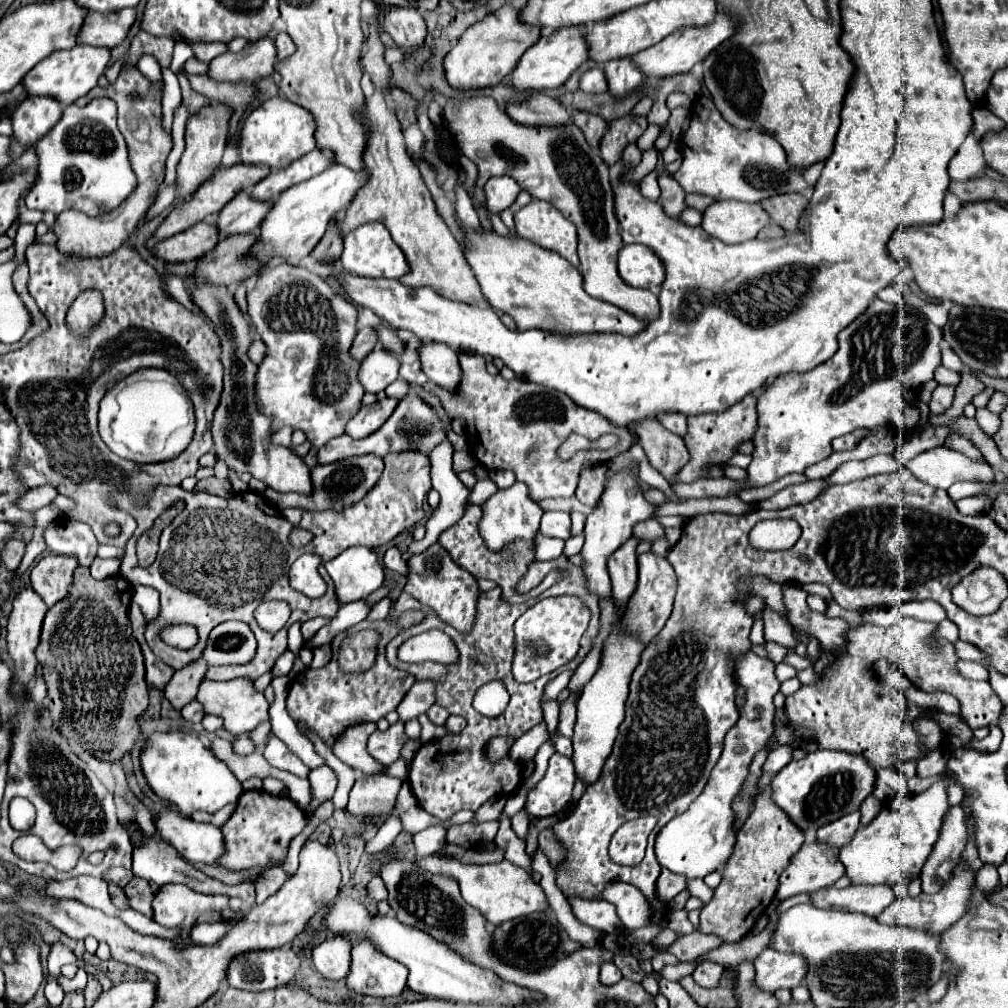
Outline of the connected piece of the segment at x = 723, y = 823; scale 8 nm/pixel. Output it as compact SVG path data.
M749 651L737 665L737 683L745 689L745 705L739 713L737 723L725 735L721 759L713 767L703 793L691 803L685 813L671 819L671 823L667 823L655 839L657 861L673 873L681 873L689 879L703 879L705 875L721 869L733 855L737 821L733 801L743 791L753 757L765 747L765 741L774 732L773 719L776 708L773 698L780 690L780 682L775 677L773 661L757 657Z

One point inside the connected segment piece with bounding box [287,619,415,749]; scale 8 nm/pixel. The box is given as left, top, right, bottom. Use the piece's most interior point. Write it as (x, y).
(327, 701)

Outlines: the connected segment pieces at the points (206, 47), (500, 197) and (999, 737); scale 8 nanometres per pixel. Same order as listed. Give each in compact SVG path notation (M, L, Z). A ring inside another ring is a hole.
M189 43L189 45L193 49L193 53L195 53L195 57L199 61L205 61L205 63L209 63L213 57L227 51L225 43Z
M501 175L501 177L491 177L485 183L485 195L487 195L487 205L493 213L501 213L503 209L511 207L515 197L519 195L521 187L519 183L515 183L513 177Z
M991 725L989 727L991 733L985 737L985 739L977 739L977 737L971 737L967 747L969 749L975 749L975 751L983 751L983 753L995 753L1003 741L1003 733L997 725Z

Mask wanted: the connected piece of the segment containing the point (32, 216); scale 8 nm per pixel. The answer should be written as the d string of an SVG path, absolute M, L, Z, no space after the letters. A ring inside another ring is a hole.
M23 203L20 206L20 211L19 211L19 226L22 225L23 223L33 223L37 224L39 221L41 221L43 218L43 213L38 211L38 210L29 210L25 204Z

